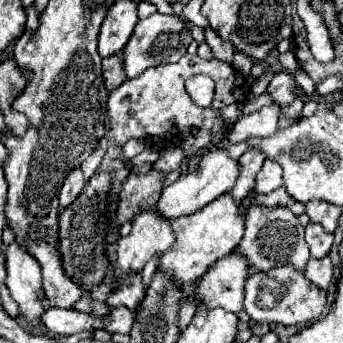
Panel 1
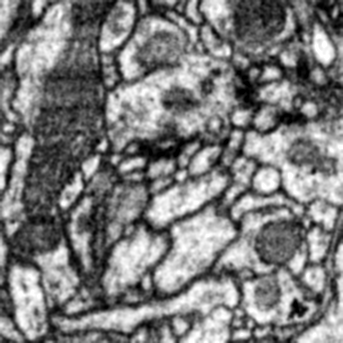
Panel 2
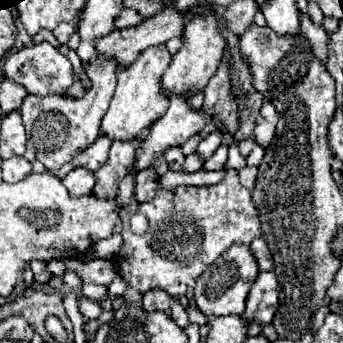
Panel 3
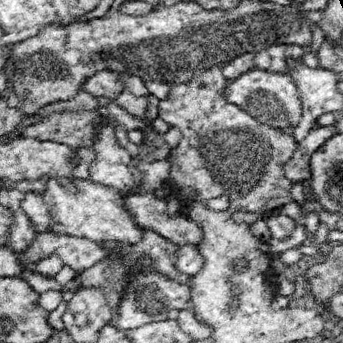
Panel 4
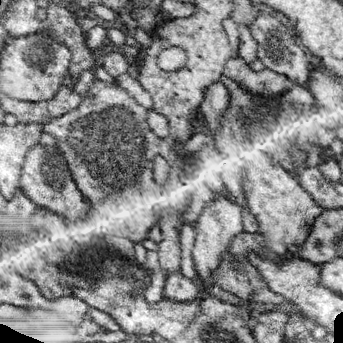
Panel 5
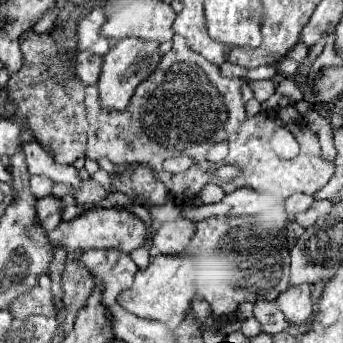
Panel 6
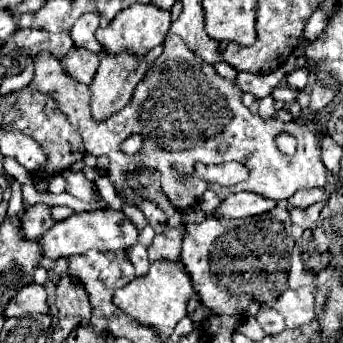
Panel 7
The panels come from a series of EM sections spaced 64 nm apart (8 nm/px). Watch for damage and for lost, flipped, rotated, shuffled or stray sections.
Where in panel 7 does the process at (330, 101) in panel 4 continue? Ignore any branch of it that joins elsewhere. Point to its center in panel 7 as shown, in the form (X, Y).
(141, 27)

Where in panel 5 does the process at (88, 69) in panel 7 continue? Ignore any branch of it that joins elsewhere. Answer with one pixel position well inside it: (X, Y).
(43, 220)

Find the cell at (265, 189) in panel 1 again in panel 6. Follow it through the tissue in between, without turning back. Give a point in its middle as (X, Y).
(243, 202)

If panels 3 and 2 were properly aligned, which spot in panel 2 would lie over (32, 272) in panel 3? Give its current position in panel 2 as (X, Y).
(332, 109)

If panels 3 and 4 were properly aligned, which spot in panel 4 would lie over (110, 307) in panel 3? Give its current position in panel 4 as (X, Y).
(314, 213)

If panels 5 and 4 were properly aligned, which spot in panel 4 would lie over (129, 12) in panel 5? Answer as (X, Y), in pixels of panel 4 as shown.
(302, 275)

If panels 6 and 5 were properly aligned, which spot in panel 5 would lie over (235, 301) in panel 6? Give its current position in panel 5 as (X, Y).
(318, 142)

